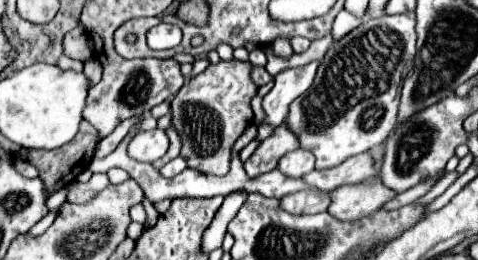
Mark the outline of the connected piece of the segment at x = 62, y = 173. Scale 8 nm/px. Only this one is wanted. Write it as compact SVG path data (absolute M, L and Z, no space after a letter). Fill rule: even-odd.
M82 121L76 137L64 147L30 151L28 161L40 171L46 189L54 193L74 181L90 165L96 143L96 129L88 121Z

